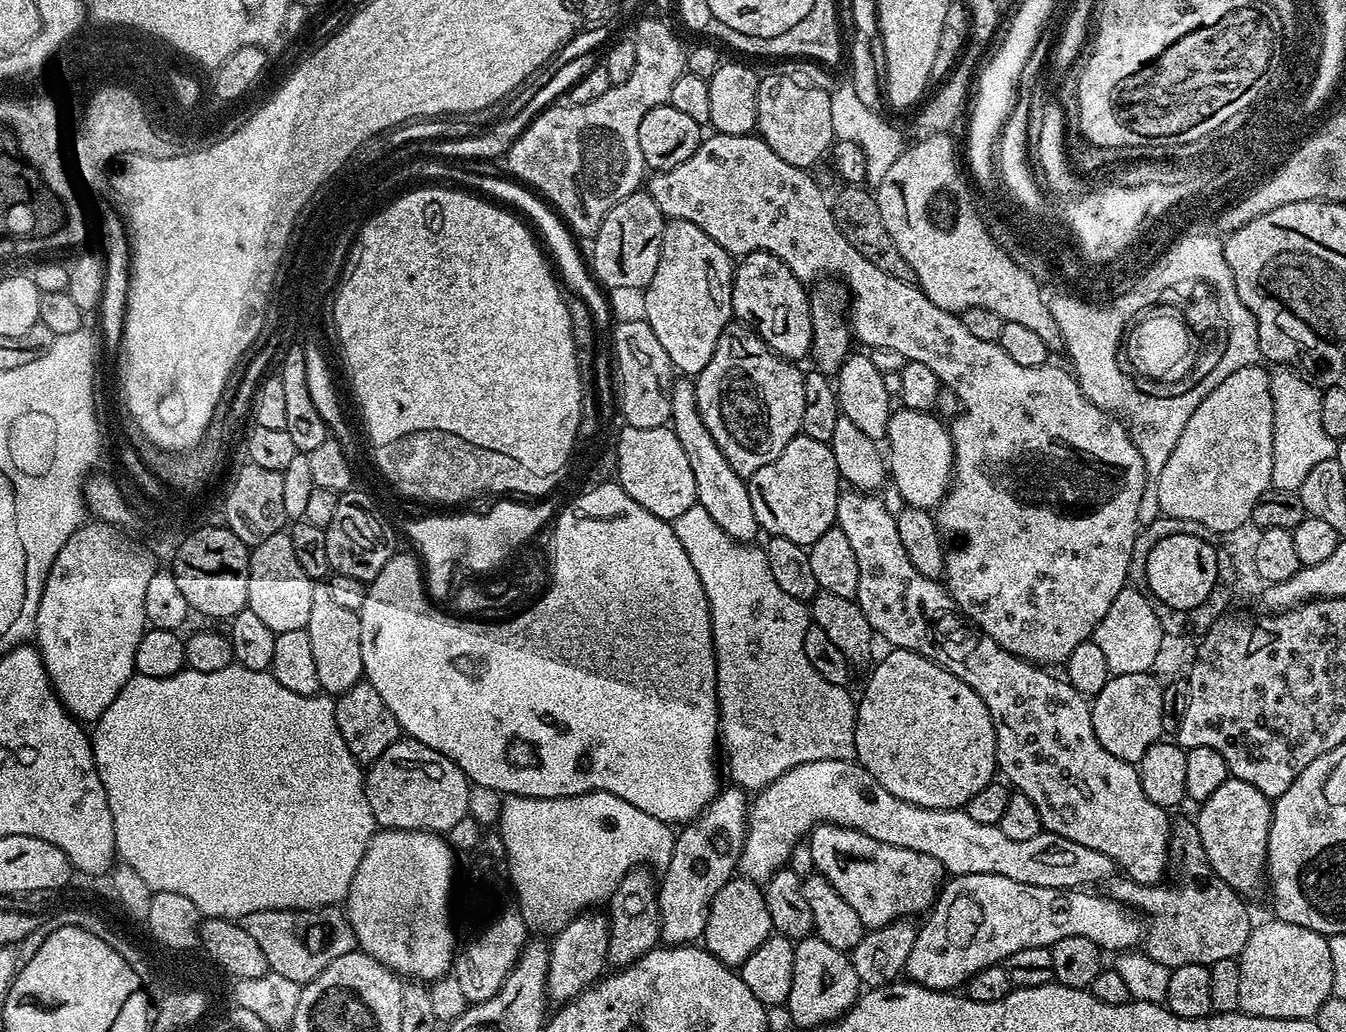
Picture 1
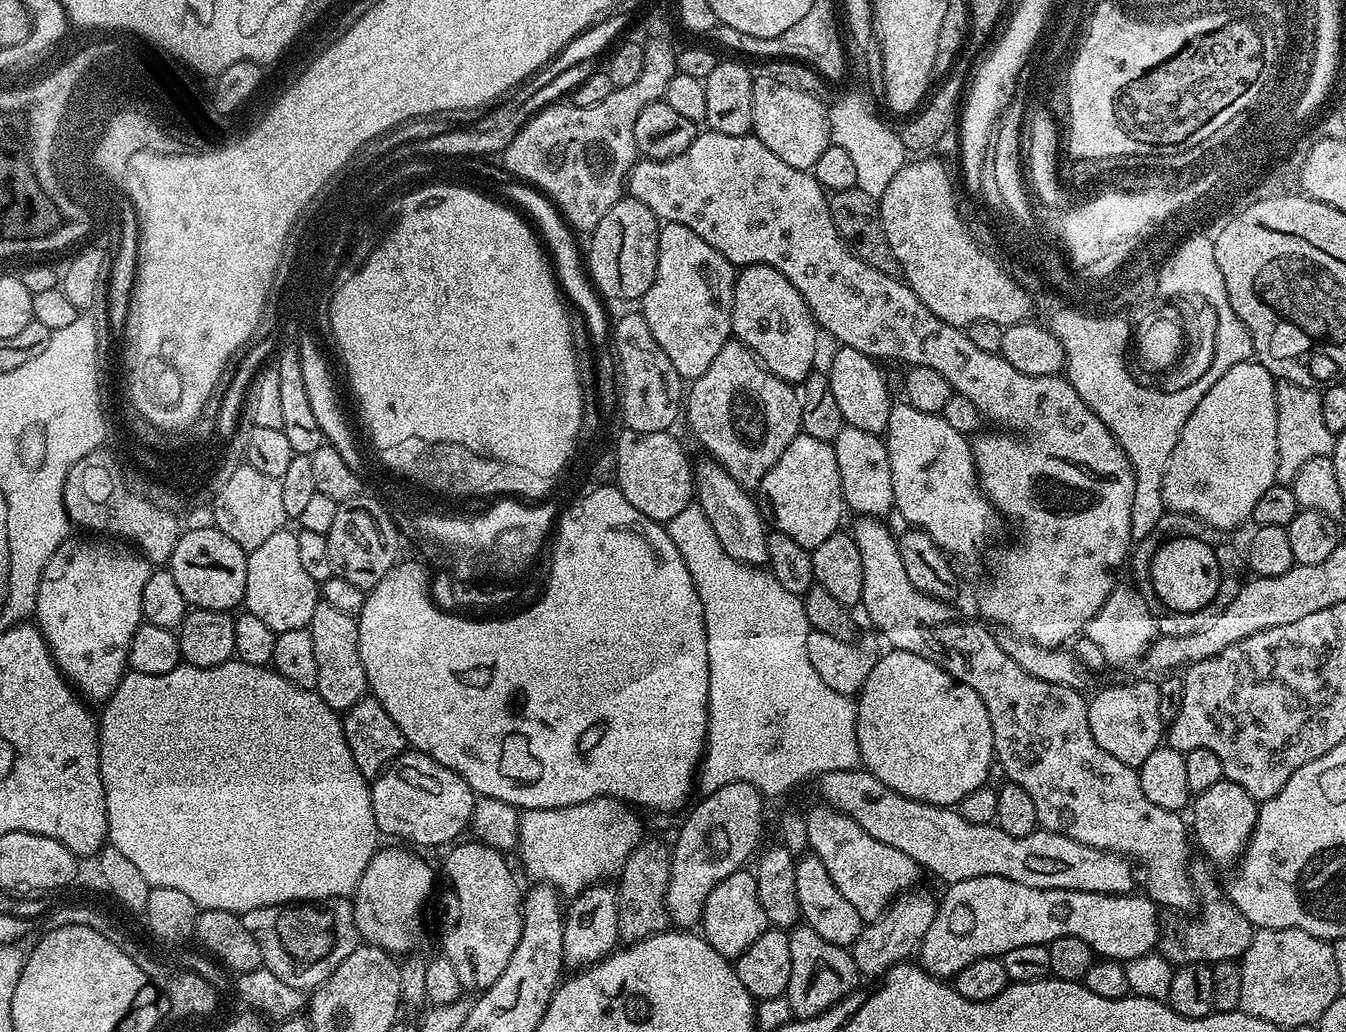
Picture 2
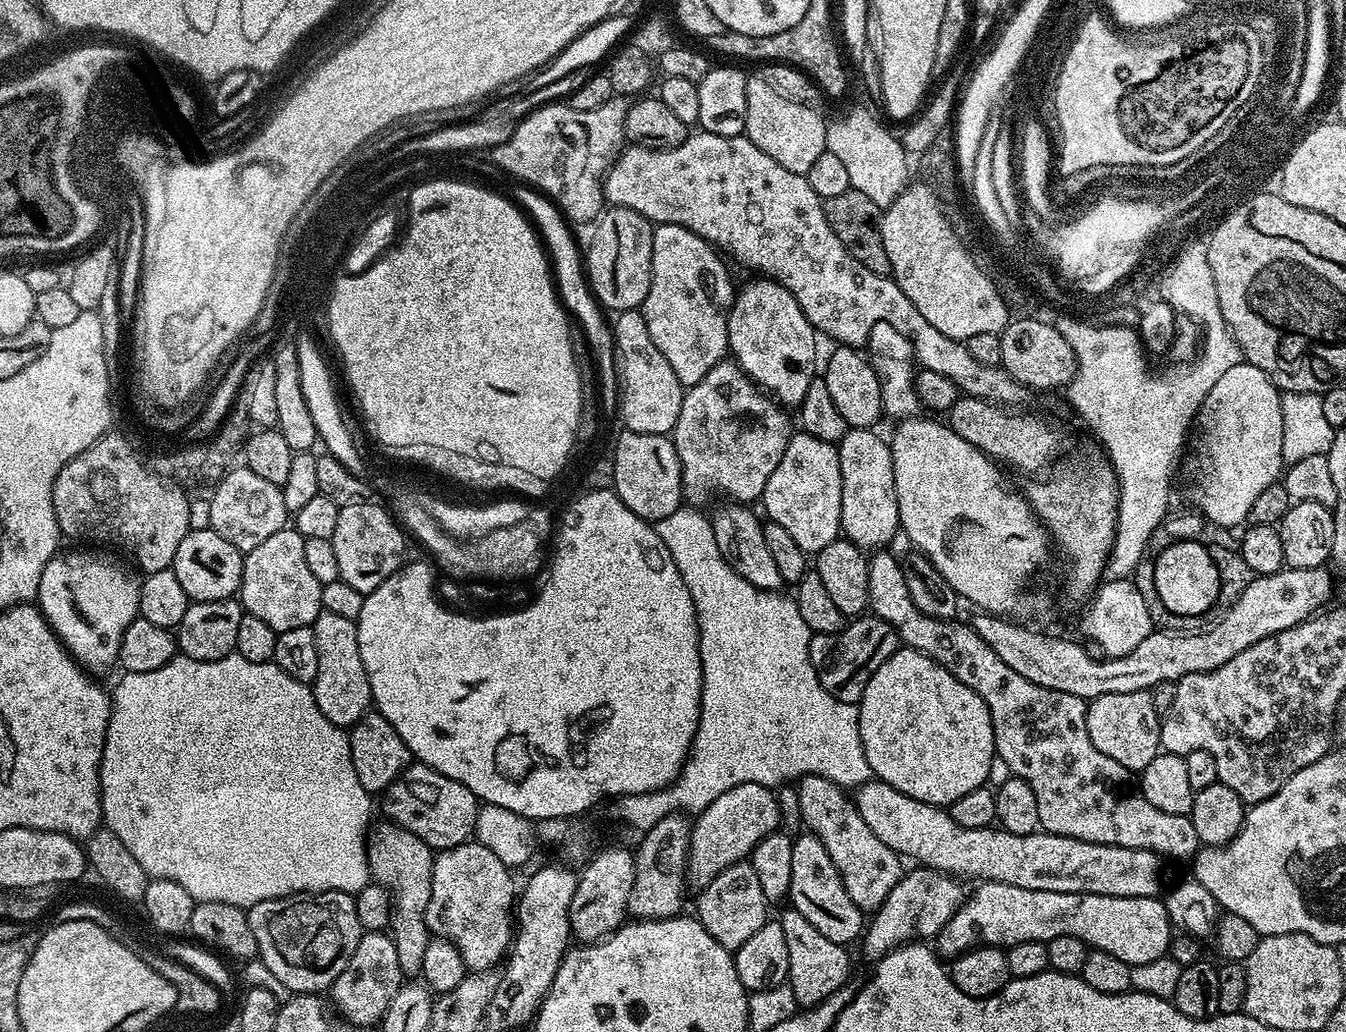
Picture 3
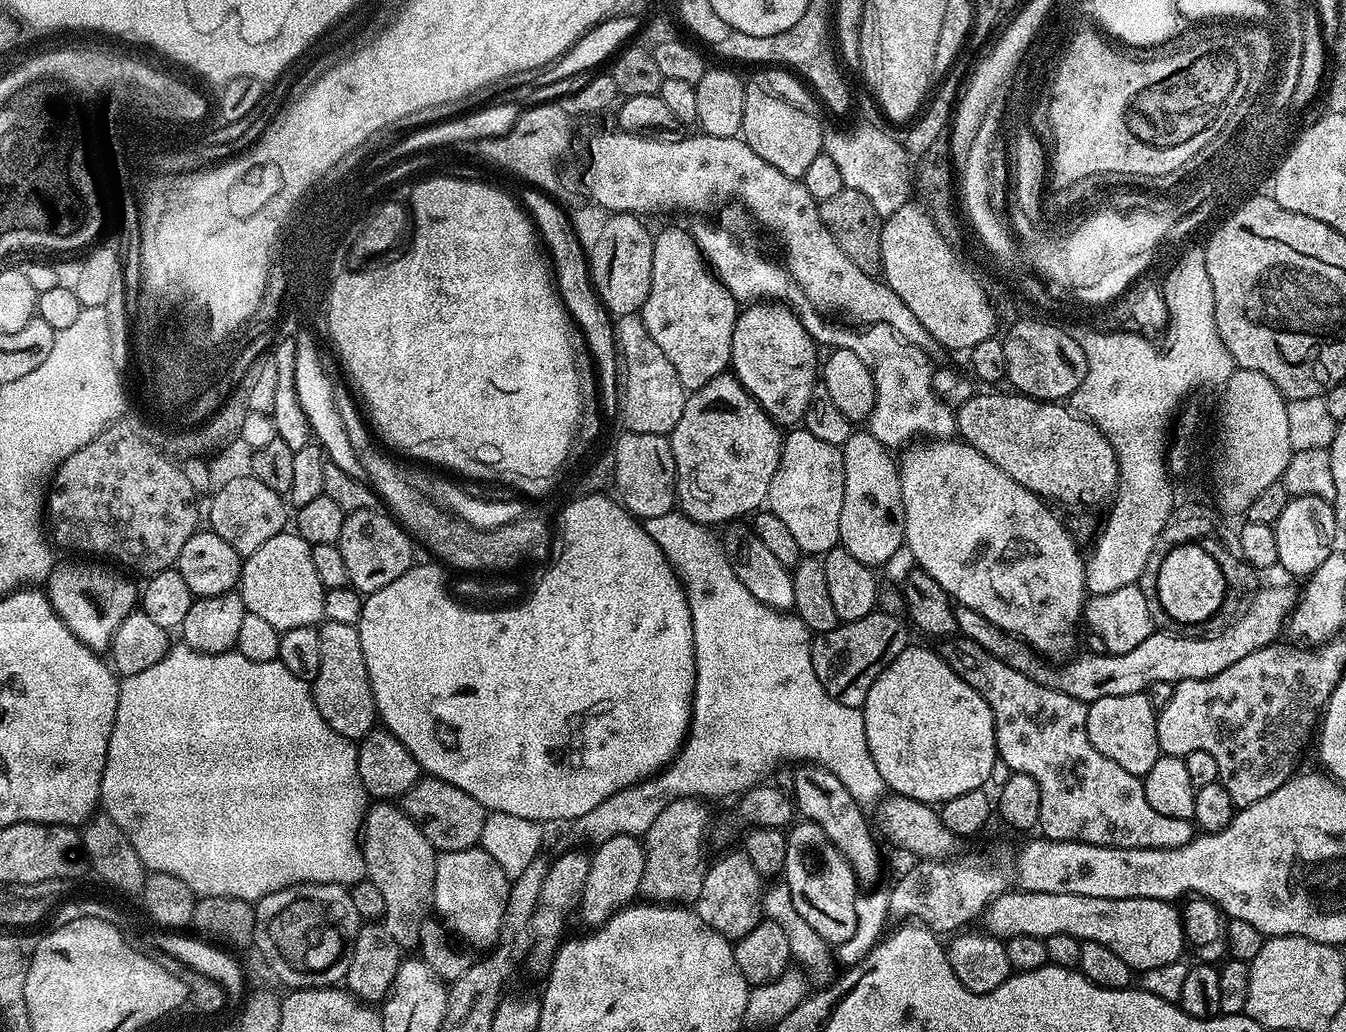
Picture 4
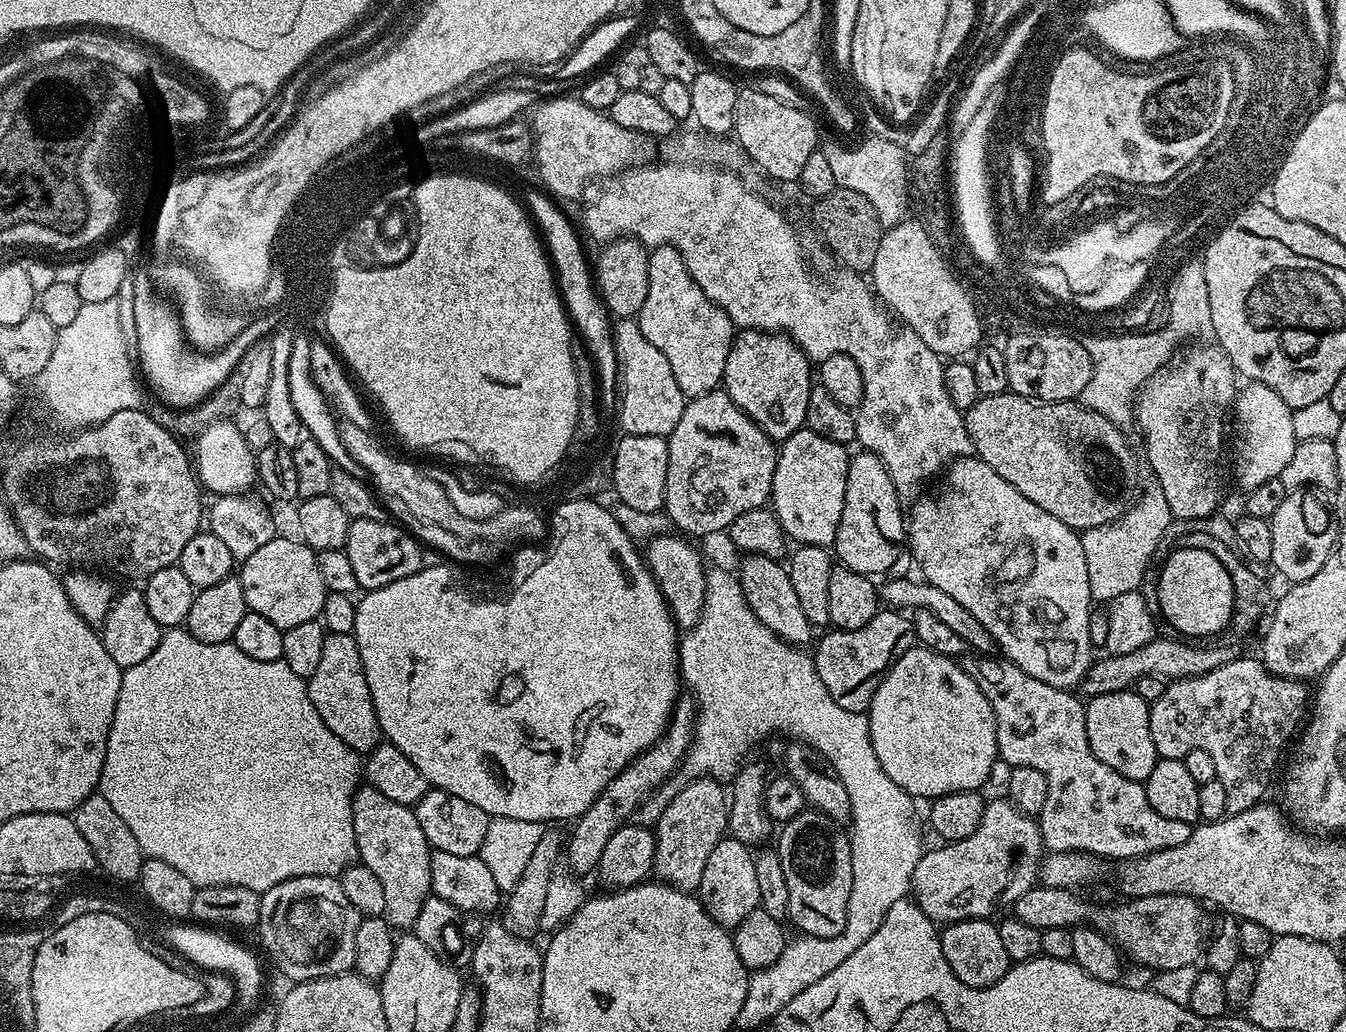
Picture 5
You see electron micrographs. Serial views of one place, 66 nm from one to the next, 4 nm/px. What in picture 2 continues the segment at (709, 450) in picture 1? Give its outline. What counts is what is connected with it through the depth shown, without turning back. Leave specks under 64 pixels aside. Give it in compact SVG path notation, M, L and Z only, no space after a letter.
M704 458L694 468L694 496L702 510L706 510L706 518L710 518L710 526L714 526L718 542L722 542L722 550L726 550L730 558L743 564L767 565L769 529L766 527L766 516L757 497L749 489L742 487L717 460Z

